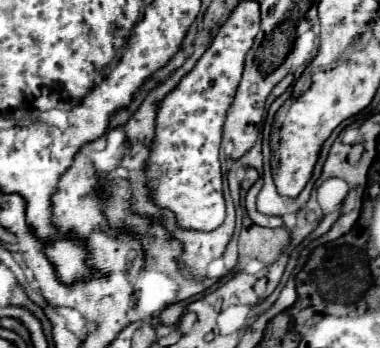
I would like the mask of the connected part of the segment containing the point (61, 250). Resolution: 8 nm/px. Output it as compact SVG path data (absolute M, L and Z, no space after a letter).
M58 239L54 245L46 245L46 253L56 269L56 275L64 283L72 283L76 279L94 275L84 263L86 249L82 247L80 241Z

